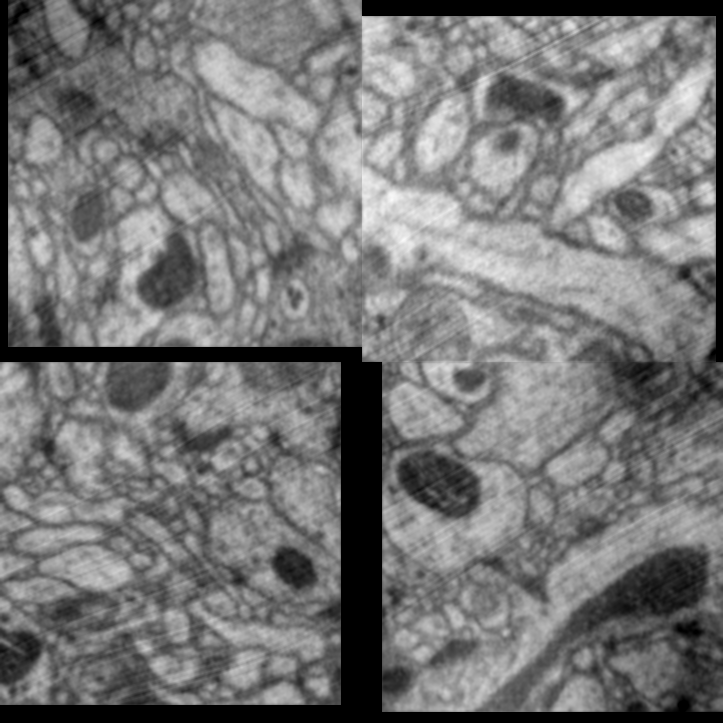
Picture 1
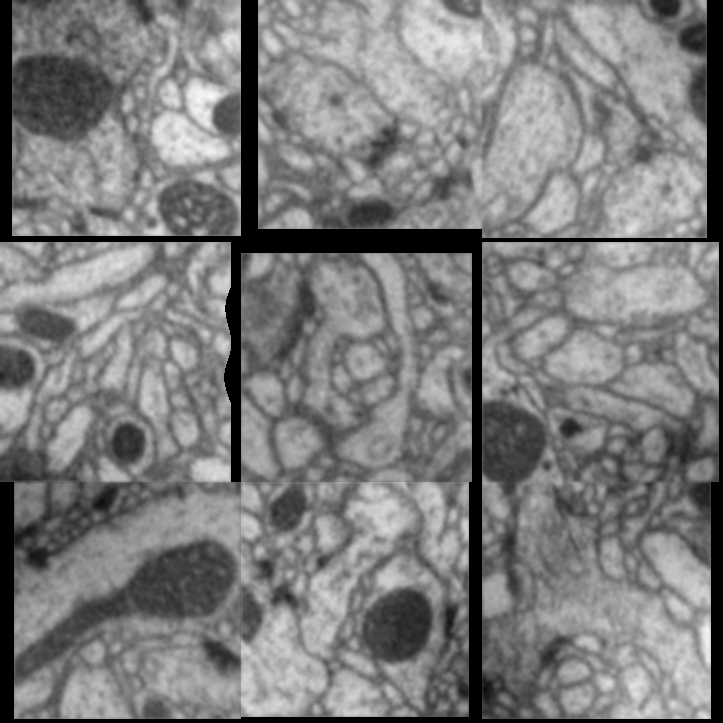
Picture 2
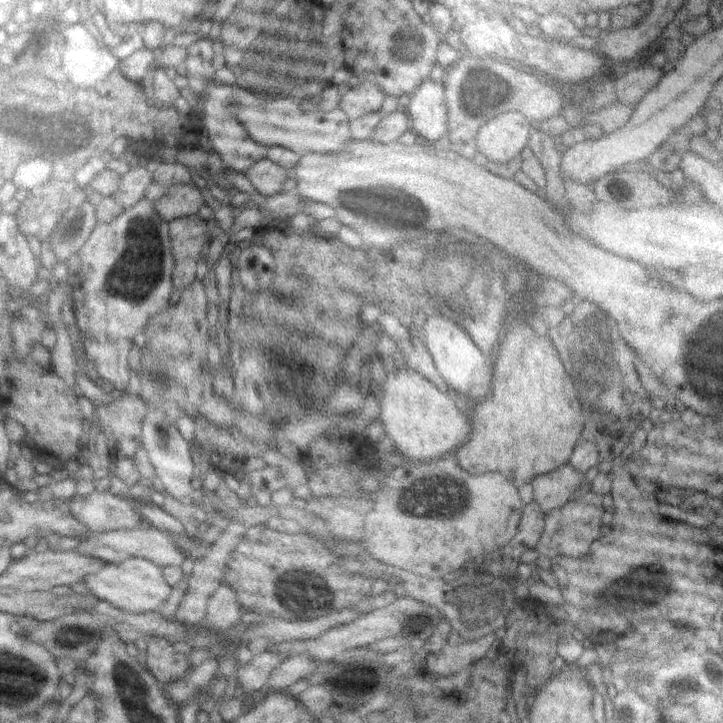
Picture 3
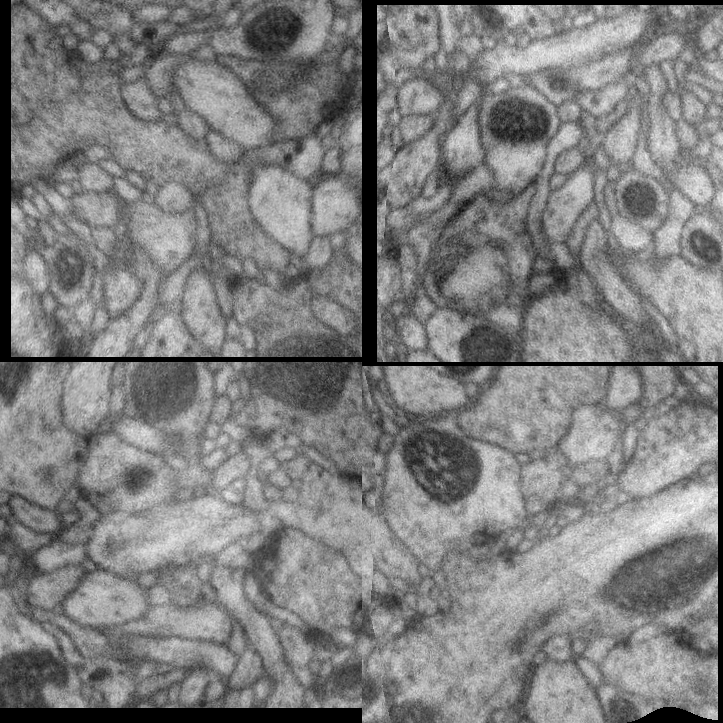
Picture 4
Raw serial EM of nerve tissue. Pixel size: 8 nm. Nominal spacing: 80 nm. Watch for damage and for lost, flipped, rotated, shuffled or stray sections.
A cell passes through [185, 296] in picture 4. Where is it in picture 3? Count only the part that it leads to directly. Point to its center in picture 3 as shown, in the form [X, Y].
[189, 235]

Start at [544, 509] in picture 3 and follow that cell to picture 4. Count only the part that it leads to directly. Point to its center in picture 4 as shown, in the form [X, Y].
[595, 431]

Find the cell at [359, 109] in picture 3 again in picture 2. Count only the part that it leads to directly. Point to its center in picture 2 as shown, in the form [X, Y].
[364, 361]

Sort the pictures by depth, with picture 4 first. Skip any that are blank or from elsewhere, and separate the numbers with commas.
4, 2, 1, 3

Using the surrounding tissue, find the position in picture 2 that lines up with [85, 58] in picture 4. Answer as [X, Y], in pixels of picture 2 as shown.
[575, 512]

